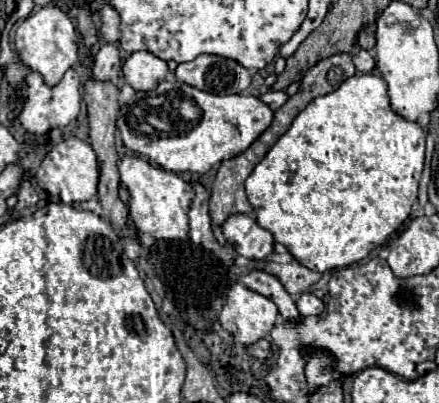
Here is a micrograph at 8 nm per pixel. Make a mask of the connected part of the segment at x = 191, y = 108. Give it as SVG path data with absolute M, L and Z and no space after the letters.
M161 82L151 92L137 92L121 106L117 128L123 144L171 172L205 174L217 162L247 150L271 124L273 110L257 96L209 94L183 82Z

